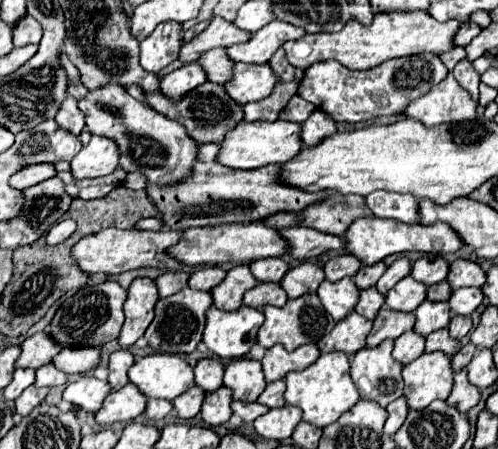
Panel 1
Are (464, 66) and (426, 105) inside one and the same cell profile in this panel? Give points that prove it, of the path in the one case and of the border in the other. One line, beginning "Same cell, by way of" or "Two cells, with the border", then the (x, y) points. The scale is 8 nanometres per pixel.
Two cells, with the border (451, 73), (454, 79), (470, 94), (470, 97), (478, 103)

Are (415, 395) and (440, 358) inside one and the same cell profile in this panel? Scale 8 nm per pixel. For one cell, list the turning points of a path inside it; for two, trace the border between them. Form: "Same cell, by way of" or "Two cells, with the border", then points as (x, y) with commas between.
Same cell, by way of (419, 393)

